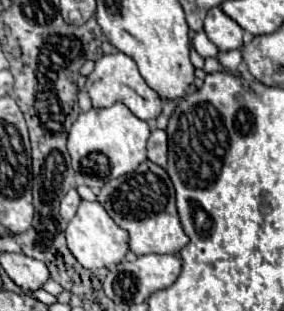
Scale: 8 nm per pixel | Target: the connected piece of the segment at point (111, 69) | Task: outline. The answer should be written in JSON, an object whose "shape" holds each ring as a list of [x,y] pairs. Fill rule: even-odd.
{"shape":[[[122,52],[104,54],[100,60],[96,60],[96,66],[88,74],[88,80],[86,80],[86,92],[90,94],[94,108],[106,108],[106,106],[112,106],[114,102],[122,102],[138,118],[142,118],[146,122],[156,120],[160,116],[160,112],[162,112],[162,98],[140,76],[136,62],[130,56],[122,54]]]}

